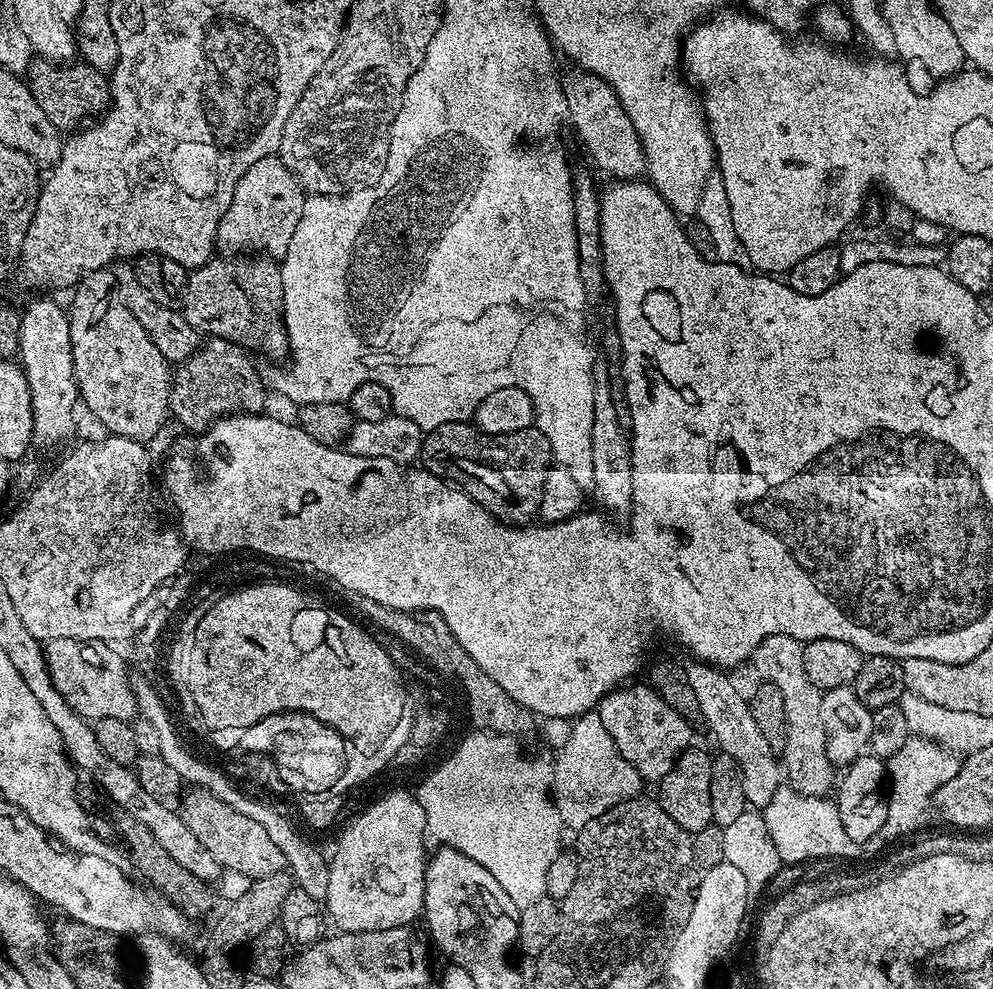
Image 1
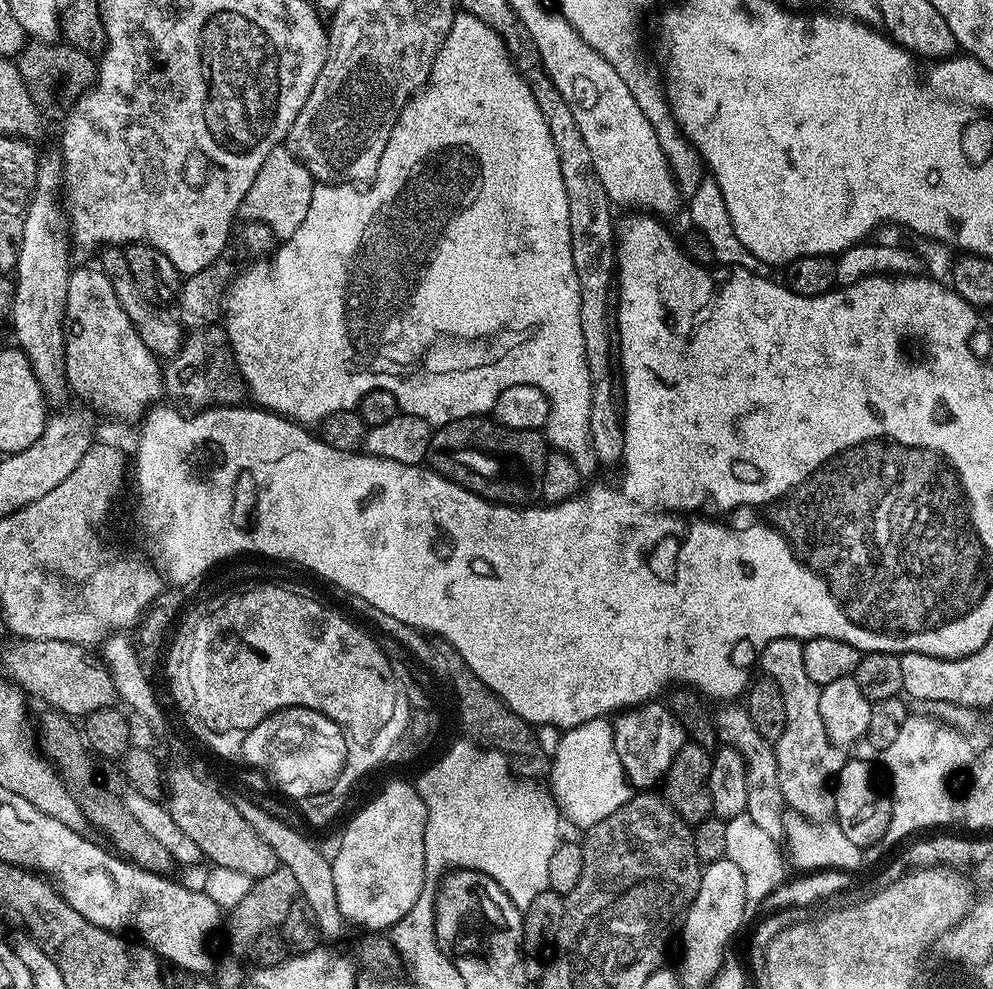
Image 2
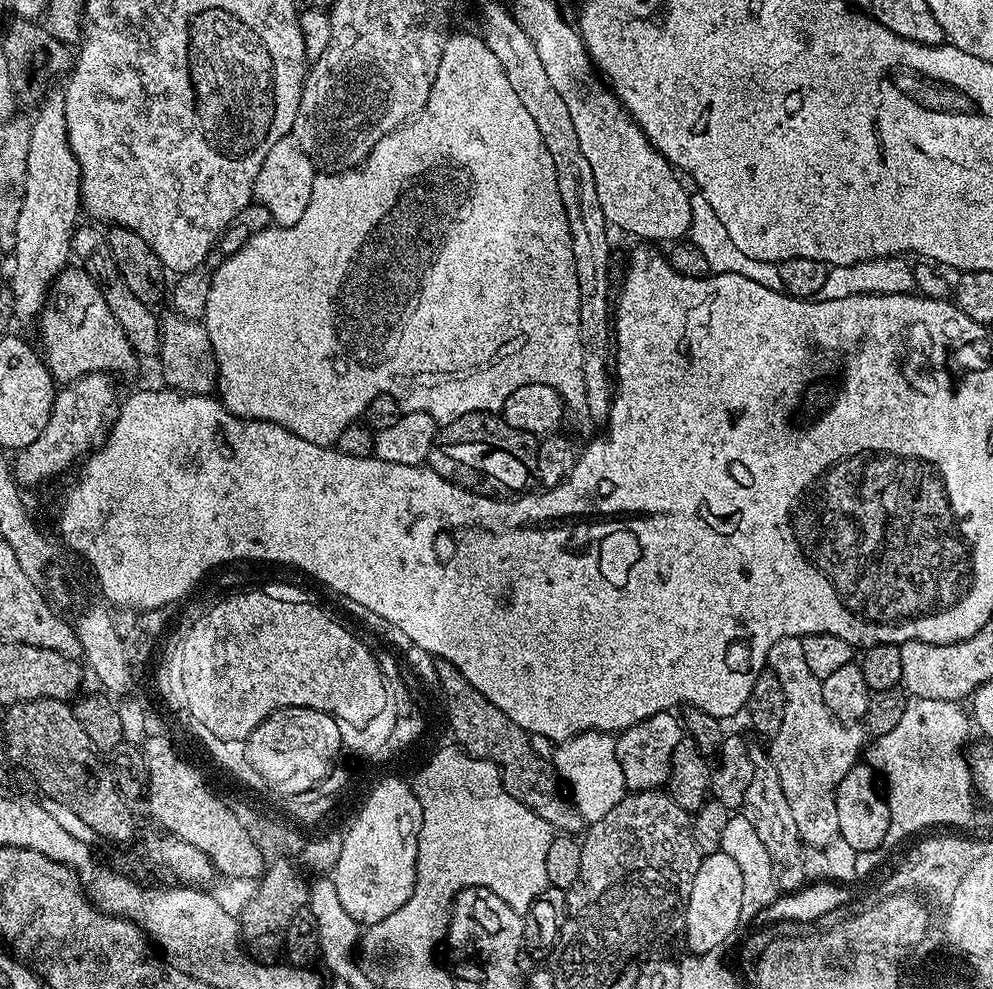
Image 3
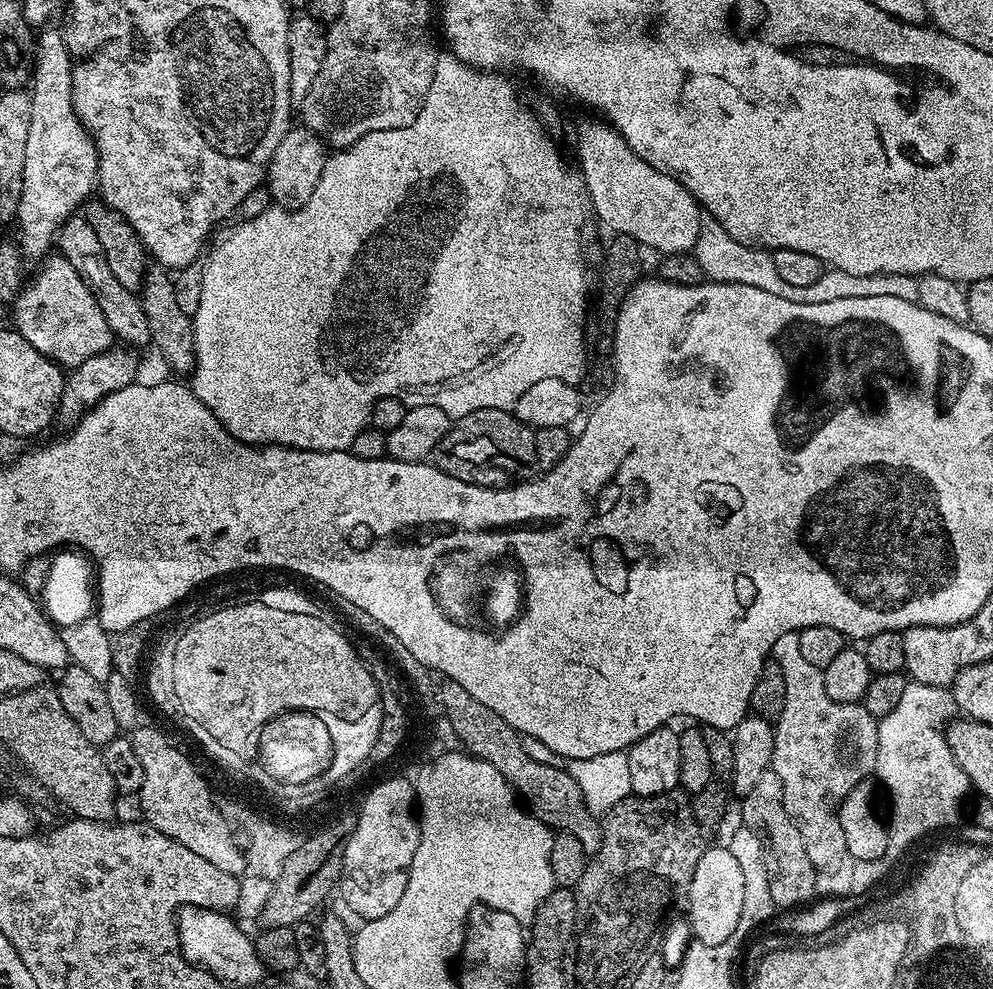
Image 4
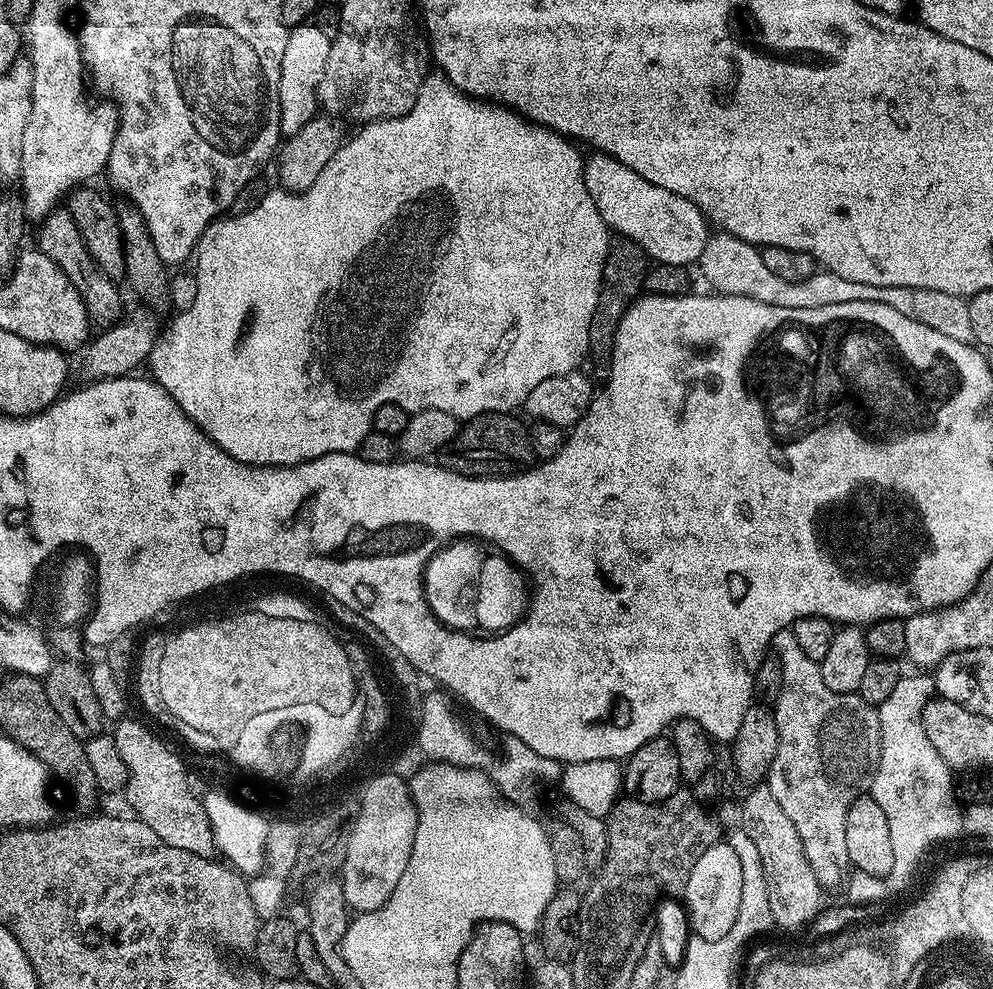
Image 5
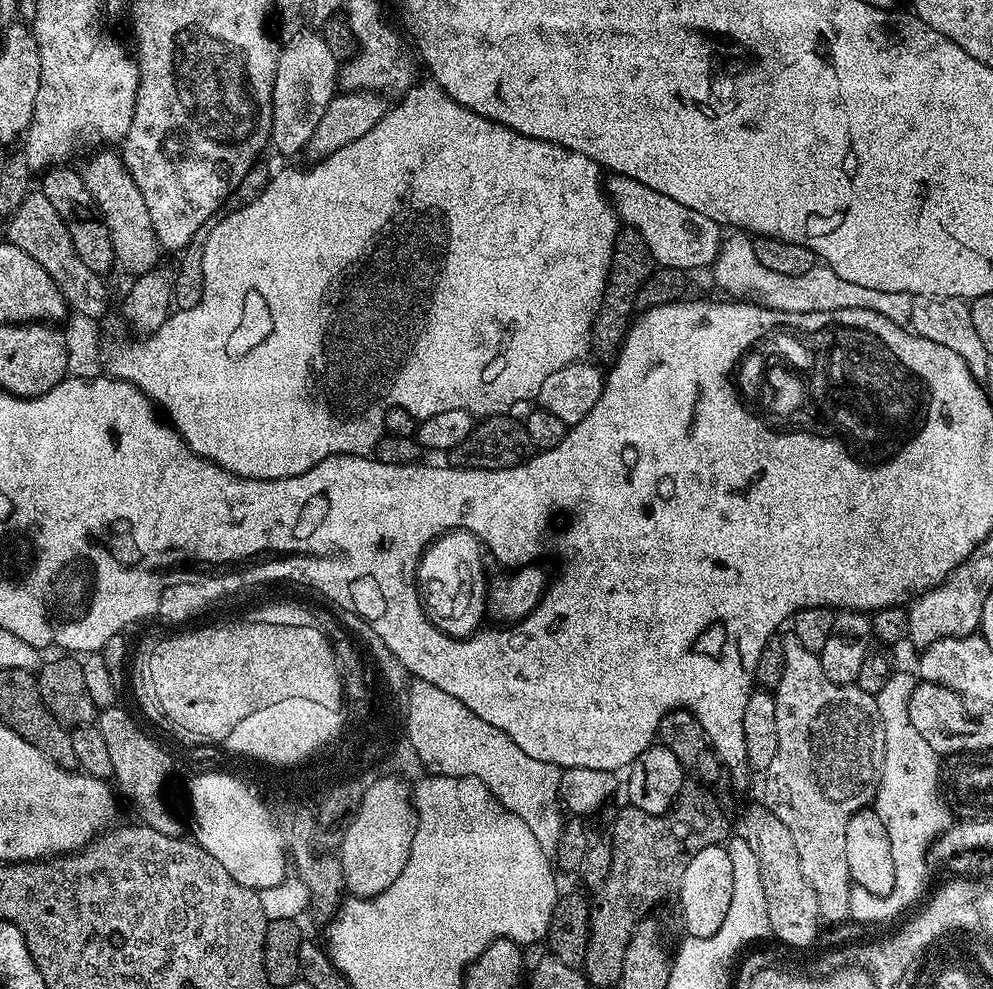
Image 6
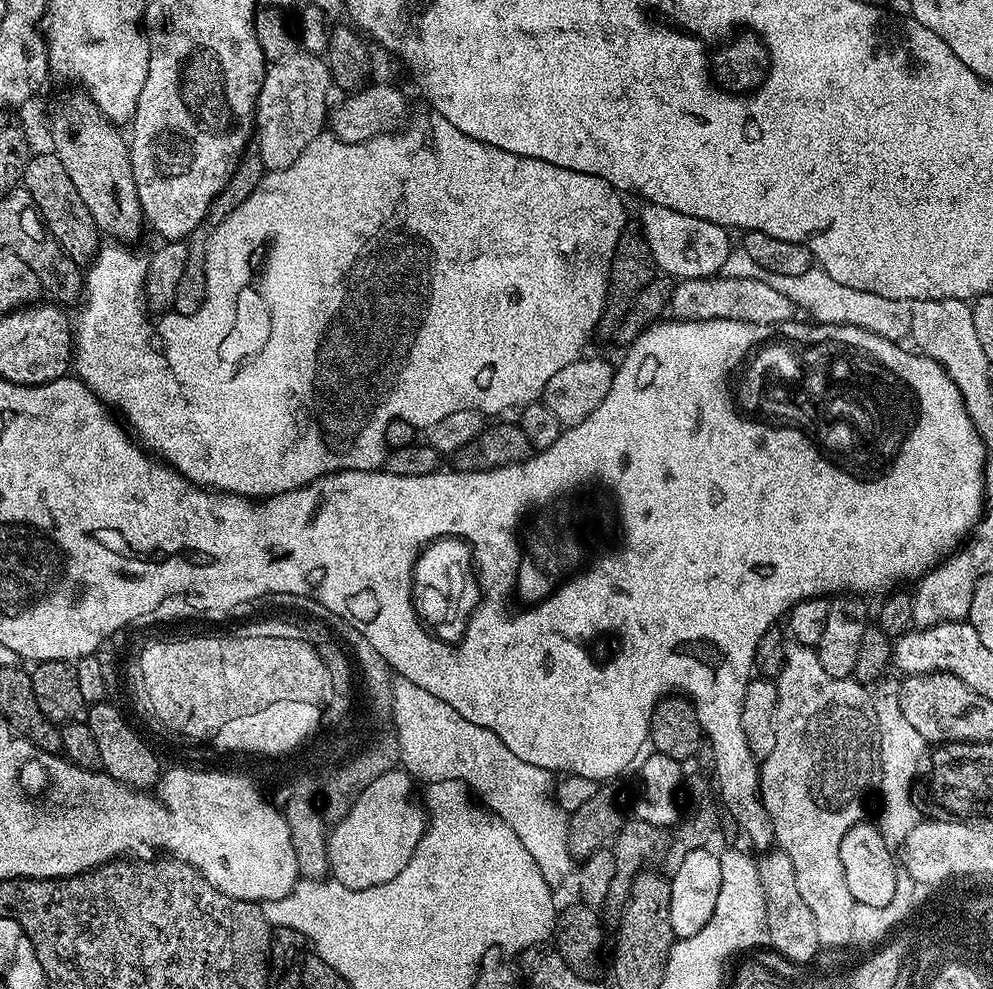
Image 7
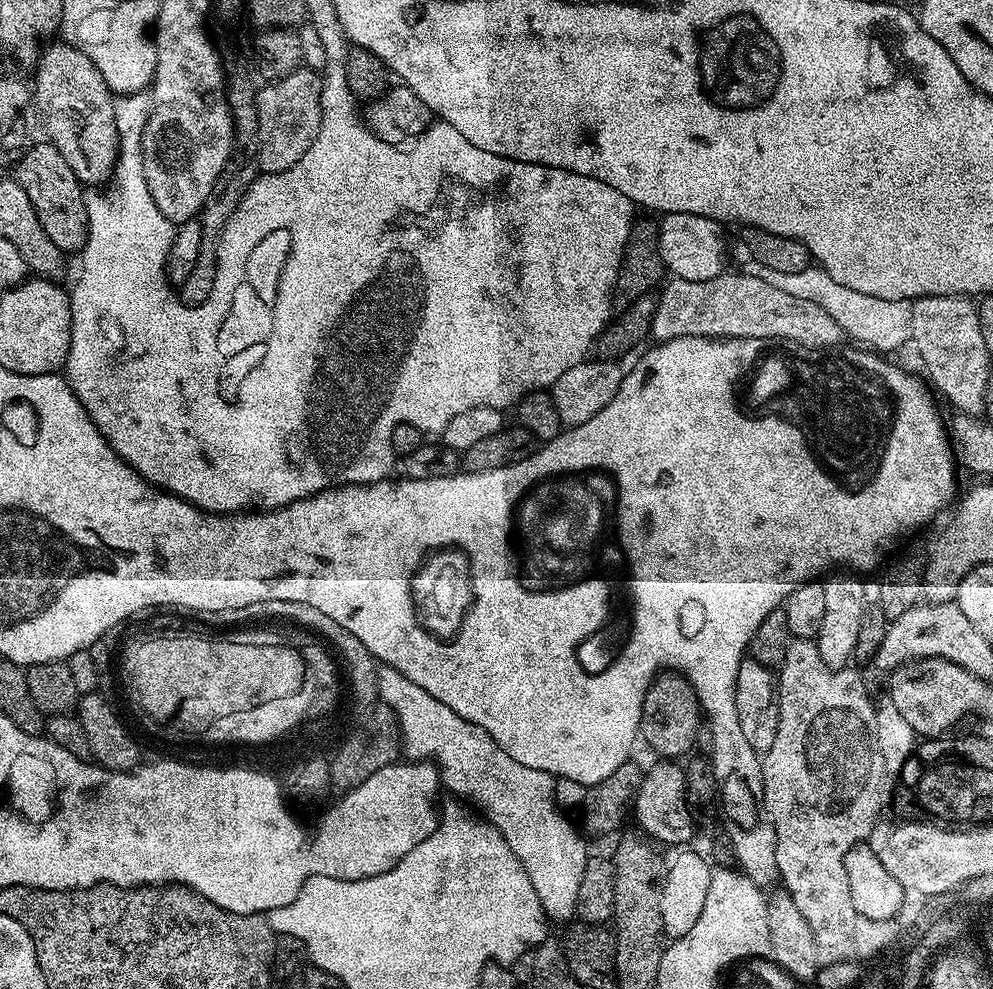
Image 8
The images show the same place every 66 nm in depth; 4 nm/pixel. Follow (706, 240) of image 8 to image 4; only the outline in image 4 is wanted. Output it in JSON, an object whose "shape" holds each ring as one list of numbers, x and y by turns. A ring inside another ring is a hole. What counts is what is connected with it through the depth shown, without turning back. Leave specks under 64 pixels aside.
{"shape":[[607,122,601,124,584,124,580,128,580,141,576,144,576,152,580,155,579,175,582,177,591,211,609,228,609,233,634,238,645,249,653,248,659,254,673,252,691,253,696,246,702,209,695,198,667,172,659,172,632,151,620,133]]}

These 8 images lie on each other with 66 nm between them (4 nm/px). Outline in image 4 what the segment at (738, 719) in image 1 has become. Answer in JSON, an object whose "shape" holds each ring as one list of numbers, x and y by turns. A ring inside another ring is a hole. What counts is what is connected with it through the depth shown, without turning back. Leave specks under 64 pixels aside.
{"shape":[[770,770,764,772,762,778,758,778,758,782,754,782,754,786,742,797,741,804,744,804,740,808,742,824,755,832,763,844,766,880,775,907,787,910,807,905,817,895,815,880,818,869,810,862,810,854,806,854,800,827,786,810,778,774]]}

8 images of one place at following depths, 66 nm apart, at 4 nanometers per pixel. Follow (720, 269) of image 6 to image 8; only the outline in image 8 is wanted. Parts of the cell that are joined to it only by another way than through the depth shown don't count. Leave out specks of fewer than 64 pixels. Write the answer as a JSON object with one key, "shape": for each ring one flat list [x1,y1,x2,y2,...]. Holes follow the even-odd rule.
{"shape":[[748,258,745,261,742,268,747,275,762,278,762,282,770,282,770,286,778,286,782,290,786,290,786,294,794,294,794,298,806,298,810,302,815,302,817,306,822,306,822,310,826,310,826,314,830,314,830,318,834,318,834,322,838,322,841,333,847,339,849,336,850,339,857,340,860,343,857,345,867,346,880,354,892,354,888,352,902,347,904,343,907,345,911,339,912,306,907,300,870,298,870,294,858,294,858,290,850,290,850,286,838,286,838,282,834,282,834,278,830,278,830,274,819,266,809,266,799,274,778,274,778,270,770,270,770,266,762,266,762,262,757,260]]}

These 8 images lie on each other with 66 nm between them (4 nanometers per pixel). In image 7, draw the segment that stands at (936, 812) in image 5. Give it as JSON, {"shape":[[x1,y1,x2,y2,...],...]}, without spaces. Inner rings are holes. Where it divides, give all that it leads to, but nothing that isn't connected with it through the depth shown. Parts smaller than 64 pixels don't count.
{"shape":[[885,674,875,681,874,687,871,689,872,705,874,706,874,714,878,718,878,734,880,735,880,772,884,776,884,828,880,833,887,844,894,845,905,833,911,828,912,821,916,819,915,808,912,808,911,800,908,800,908,783,918,779,916,772,920,768,920,763,926,760,926,743,921,734,918,734,914,727,906,722,905,715,902,714,899,706,899,686,901,677,899,675]]}

